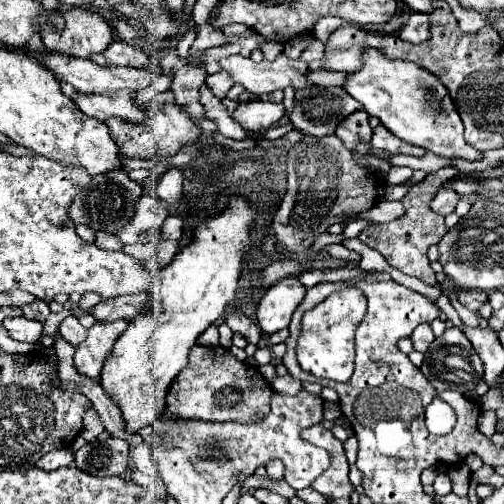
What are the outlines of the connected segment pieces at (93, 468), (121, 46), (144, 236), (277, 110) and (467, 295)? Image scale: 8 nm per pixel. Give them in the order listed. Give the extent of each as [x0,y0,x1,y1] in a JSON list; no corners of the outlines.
[[74,437,130,477],[90,41,150,67],[118,195,168,243],[232,99,284,135],[458,291,486,311]]

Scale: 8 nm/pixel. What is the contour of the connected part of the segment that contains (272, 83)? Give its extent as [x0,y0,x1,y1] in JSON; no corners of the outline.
[220,53,310,93]

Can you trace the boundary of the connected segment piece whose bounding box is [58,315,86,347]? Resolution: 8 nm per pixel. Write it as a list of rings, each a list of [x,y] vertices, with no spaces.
[[[74,315],[66,317],[66,319],[60,323],[58,331],[60,331],[60,335],[62,335],[68,343],[72,343],[74,347],[76,347],[76,343],[80,343],[80,339],[84,339],[84,335],[86,335],[86,329],[78,323],[78,319],[76,319]]]

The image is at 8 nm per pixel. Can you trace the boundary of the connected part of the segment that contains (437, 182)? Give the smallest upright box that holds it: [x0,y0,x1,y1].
[360,166,459,285]

